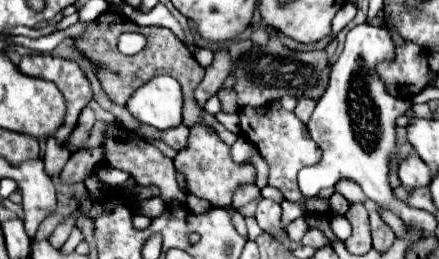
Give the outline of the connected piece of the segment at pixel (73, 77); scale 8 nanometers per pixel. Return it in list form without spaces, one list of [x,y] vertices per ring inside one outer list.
[[[30,54],[30,56],[22,56],[18,68],[26,76],[54,82],[58,86],[58,90],[64,94],[64,98],[66,98],[66,120],[60,126],[60,130],[54,134],[58,146],[64,146],[68,142],[72,130],[76,128],[76,122],[78,122],[78,116],[80,116],[82,108],[86,108],[92,102],[92,84],[88,80],[88,76],[84,74],[84,70],[74,60],[66,60],[66,58],[58,58],[58,56],[50,56],[50,54]]]

